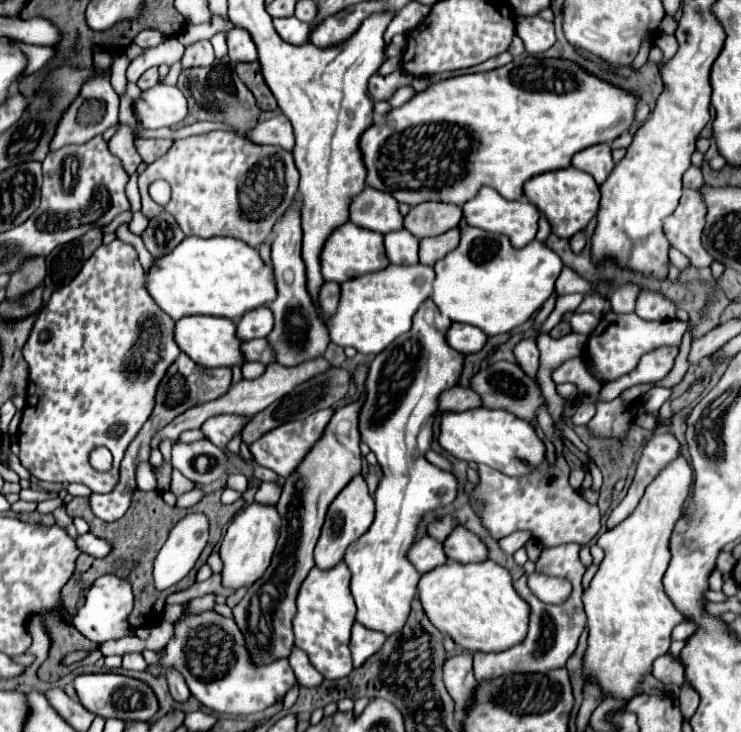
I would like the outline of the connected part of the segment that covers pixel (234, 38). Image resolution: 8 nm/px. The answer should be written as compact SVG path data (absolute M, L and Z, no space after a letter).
M231 29L227 33L227 45L229 45L229 59L233 65L249 63L257 59L255 43L245 29Z

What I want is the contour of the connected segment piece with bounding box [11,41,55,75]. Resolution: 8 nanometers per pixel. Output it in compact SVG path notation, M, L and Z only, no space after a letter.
M11 41L11 43L13 43L13 45L17 45L17 47L19 47L27 57L29 57L29 65L27 65L25 75L39 71L41 67L45 67L45 65L55 57L55 49L53 49L53 47L25 45L25 43L17 43L17 41Z

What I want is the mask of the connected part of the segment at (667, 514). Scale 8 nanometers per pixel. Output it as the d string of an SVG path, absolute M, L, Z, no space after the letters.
M679 451L677 459L667 463L667 467L647 485L639 505L635 511L623 519L613 529L599 535L597 545L605 551L605 557L595 573L589 589L583 591L583 605L587 613L587 649L583 655L583 681L601 687L601 701L607 697L621 699L629 703L637 695L659 695L663 691L663 683L653 677L653 661L667 653L669 649L669 635L677 623L683 621L683 615L673 607L669 597L663 591L661 577L667 571L671 551L669 539L673 535L673 527L683 515L683 505L689 497L693 485L693 467Z

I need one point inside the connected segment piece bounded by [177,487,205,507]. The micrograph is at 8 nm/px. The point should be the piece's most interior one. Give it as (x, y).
(187, 499)

